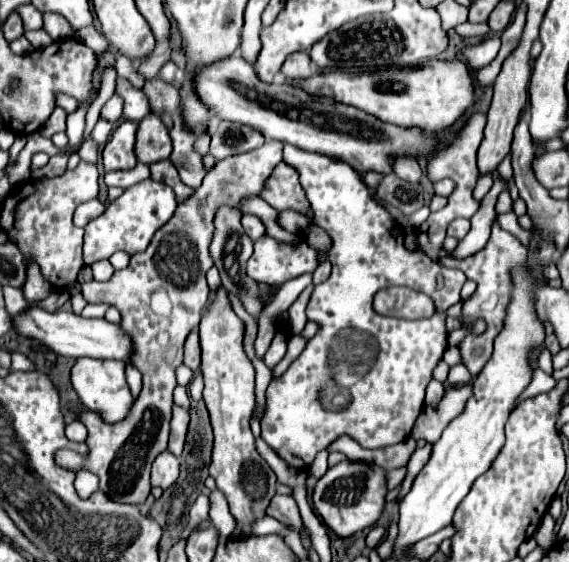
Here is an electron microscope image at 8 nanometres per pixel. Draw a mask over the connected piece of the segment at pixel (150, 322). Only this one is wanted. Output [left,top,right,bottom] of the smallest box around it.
[69,140,283,506]

